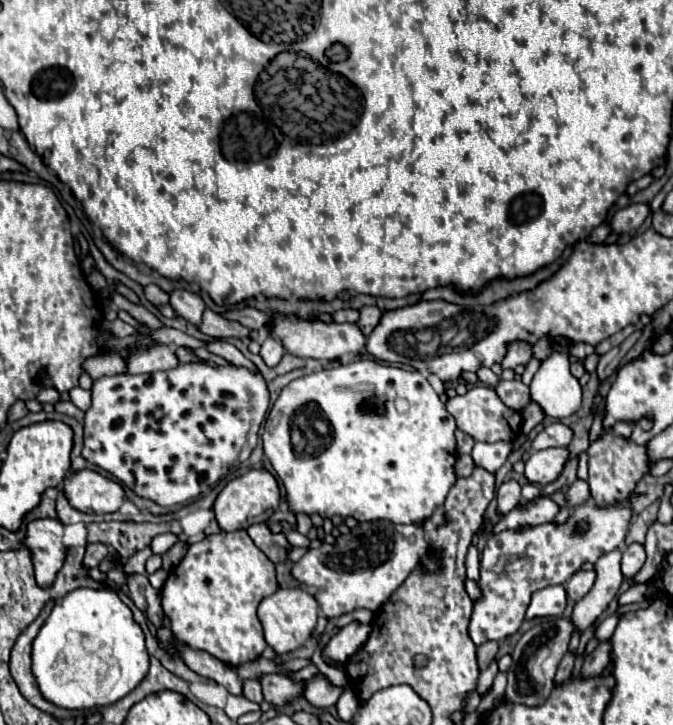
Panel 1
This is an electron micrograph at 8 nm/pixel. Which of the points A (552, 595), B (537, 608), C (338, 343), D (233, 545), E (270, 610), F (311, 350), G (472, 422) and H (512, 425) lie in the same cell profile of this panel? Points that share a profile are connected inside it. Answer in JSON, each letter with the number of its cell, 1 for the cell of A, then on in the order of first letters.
{"A":1,"B":1,"C":2,"D":3,"E":4,"F":2,"G":5,"H":5}

